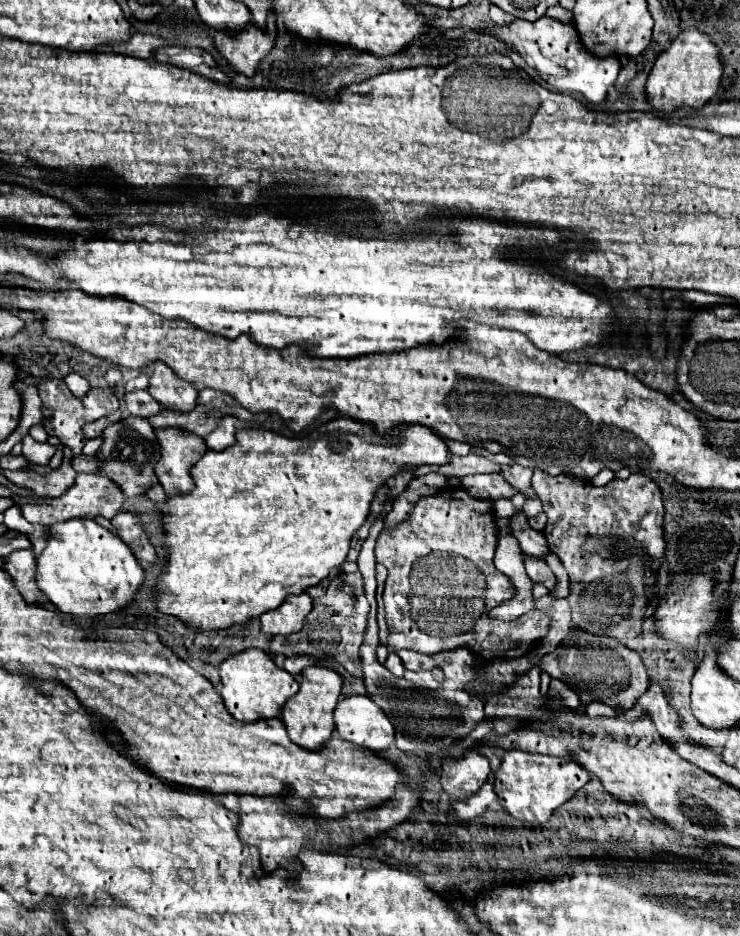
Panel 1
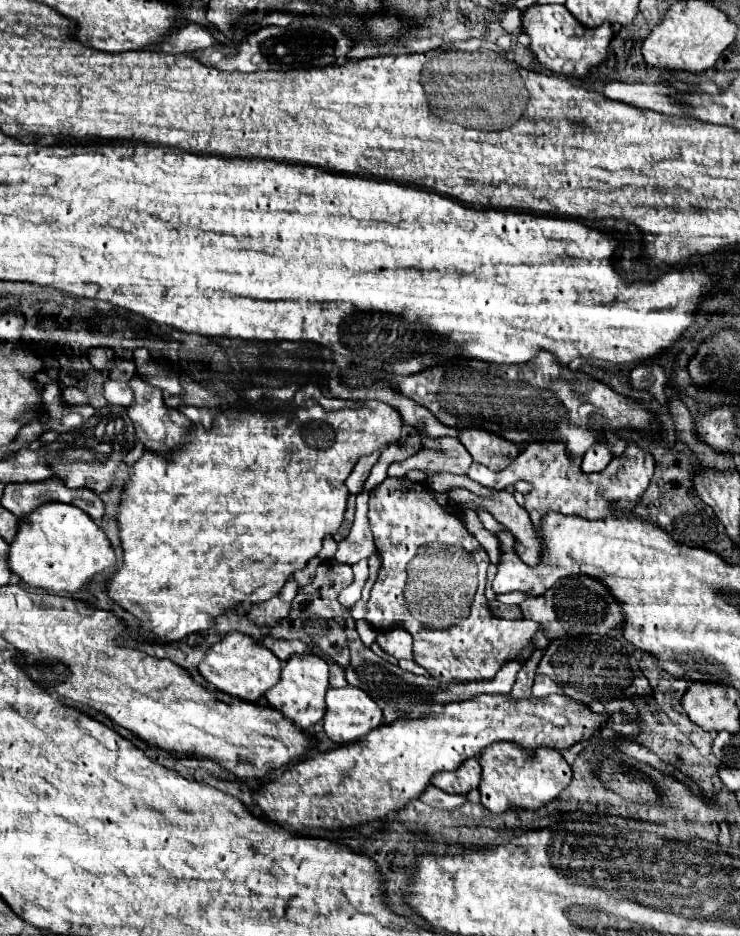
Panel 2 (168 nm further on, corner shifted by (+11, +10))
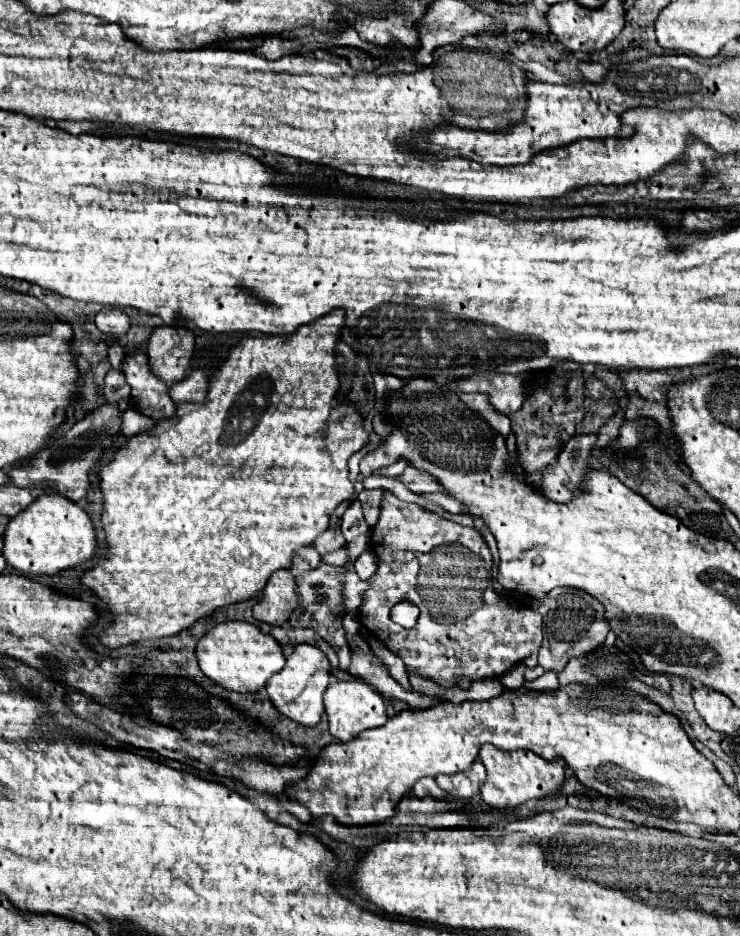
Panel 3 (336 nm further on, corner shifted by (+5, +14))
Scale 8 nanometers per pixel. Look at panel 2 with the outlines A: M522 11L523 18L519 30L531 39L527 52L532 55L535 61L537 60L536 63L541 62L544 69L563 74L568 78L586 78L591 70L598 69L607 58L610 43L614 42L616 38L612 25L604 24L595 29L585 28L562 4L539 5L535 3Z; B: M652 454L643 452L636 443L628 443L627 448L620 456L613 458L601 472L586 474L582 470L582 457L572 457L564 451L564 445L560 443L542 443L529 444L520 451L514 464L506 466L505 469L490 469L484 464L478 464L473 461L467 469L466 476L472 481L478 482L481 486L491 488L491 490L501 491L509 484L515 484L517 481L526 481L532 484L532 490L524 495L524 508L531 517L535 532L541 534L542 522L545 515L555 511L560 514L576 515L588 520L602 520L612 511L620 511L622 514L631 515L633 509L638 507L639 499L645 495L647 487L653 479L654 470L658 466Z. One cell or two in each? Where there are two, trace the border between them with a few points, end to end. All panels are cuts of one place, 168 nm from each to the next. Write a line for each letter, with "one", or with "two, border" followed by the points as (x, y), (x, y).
A: one
B: one

